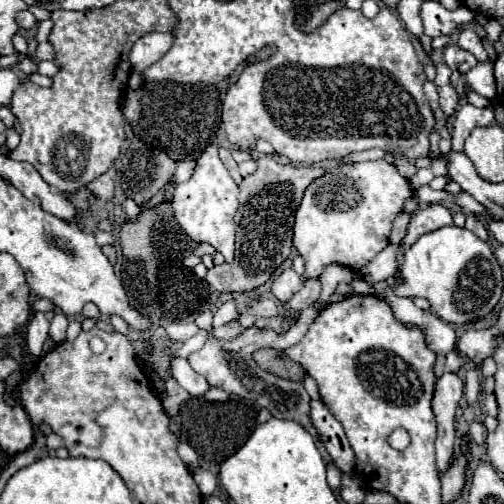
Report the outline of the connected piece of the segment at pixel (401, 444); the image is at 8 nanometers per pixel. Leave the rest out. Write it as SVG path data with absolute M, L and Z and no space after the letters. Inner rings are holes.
M397 428L397 430L391 434L389 444L391 444L393 448L407 448L407 446L409 446L409 434L407 434L407 430L405 430L405 428Z

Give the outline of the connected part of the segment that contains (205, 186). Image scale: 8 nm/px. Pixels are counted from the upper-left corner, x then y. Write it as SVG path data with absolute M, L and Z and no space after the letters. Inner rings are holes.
M207 146L207 150L201 154L197 160L197 168L191 176L191 180L177 184L171 204L175 210L175 218L179 226L195 240L195 242L209 242L225 256L227 262L233 260L233 250L235 250L235 224L233 216L239 208L237 202L239 196L239 186L233 182L229 176L227 168L217 156L217 146Z

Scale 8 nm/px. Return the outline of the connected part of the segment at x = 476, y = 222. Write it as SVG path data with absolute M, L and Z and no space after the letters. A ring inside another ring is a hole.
M467 214L467 224L465 224L465 228L471 230L471 232L475 232L481 240L487 240L487 238L489 238L485 224L483 224L475 214Z

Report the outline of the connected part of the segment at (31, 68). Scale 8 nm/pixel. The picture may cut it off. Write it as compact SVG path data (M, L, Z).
M25 54L25 56L15 64L15 68L19 68L21 72L25 72L27 76L31 76L31 74L37 74L37 64L39 64L39 62L35 62L33 58L29 58L29 56Z

